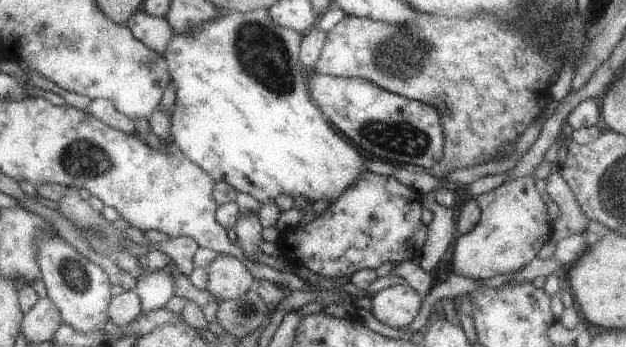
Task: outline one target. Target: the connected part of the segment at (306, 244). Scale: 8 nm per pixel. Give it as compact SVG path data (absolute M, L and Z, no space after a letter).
M363 171L363 173L346 187L337 199L334 199L325 210L315 216L309 223L297 223L294 227L285 228L279 234L278 253L291 265L303 265L311 273L316 273L326 279L349 277L363 268L375 270L383 263L400 264L402 261L420 259L420 253L425 238L427 226L420 221L420 199L418 191L405 187L395 178L388 178Z

